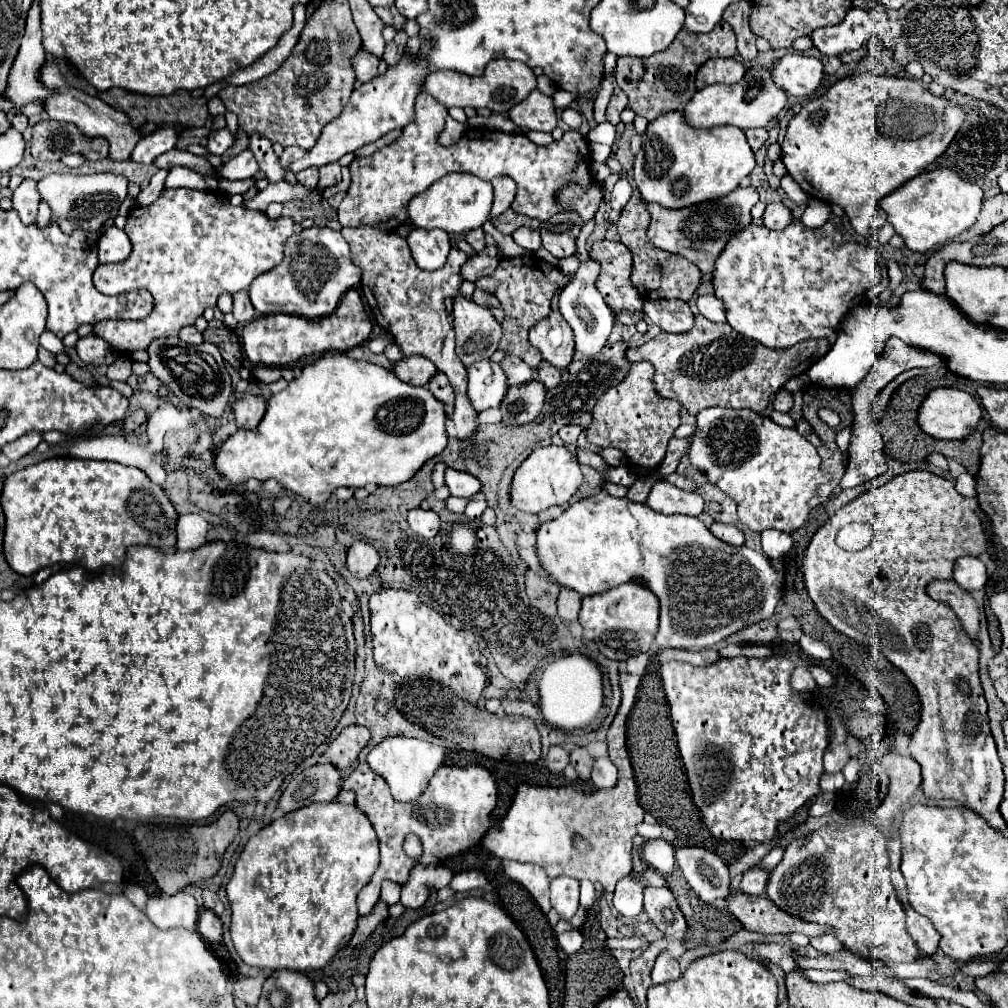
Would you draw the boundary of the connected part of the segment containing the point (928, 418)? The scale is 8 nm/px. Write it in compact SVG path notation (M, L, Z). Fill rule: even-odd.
M937 387L927 395L923 405L919 407L919 425L927 435L935 439L965 439L969 433L977 429L981 415L983 413L979 401L967 391L953 387Z

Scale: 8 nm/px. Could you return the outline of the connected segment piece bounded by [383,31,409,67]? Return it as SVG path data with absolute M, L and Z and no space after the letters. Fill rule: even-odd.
M397 31L397 35L395 35L395 39L393 41L389 41L387 45L385 45L385 53L383 53L383 61L391 67L391 65L395 65L397 61L401 61L401 57L403 57L403 49L405 49L405 45L407 45L407 33L405 31Z

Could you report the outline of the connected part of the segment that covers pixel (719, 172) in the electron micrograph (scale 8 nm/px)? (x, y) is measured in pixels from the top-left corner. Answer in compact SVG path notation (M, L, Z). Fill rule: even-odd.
M669 111L651 121L641 151L635 155L633 179L645 203L681 209L729 195L755 167L755 155L741 129L721 125L713 129L689 127L681 111Z

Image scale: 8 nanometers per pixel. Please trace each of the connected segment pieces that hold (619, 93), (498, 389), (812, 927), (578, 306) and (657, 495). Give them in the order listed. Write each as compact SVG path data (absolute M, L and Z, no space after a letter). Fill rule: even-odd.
M615 87L613 89L613 95L611 95L611 101L609 101L609 107L607 107L607 121L611 125L617 125L619 123L619 115L621 111L627 107L627 95L623 89Z
M489 359L477 361L467 367L469 373L469 399L477 411L485 411L489 407L499 407L505 393L507 381L505 371L499 363Z
M737 893L737 895L729 897L727 903L729 903L729 911L741 921L743 929L747 929L747 931L757 931L757 933L765 933L765 935L803 933L807 937L833 933L833 927L801 921L797 917L787 915L765 895L751 897L745 893Z
M587 261L583 263L573 281L559 293L559 311L565 317L567 325L573 329L573 339L575 339L575 351L579 351L583 357L593 357L599 353L601 347L605 347L607 337L613 327L613 313L605 305L601 293L595 289L595 279L599 275L599 263L597 261Z
M659 481L653 485L647 497L647 505L665 515L683 513L683 515L693 515L693 517L699 517L705 509L705 501L699 493L683 491L667 481Z

